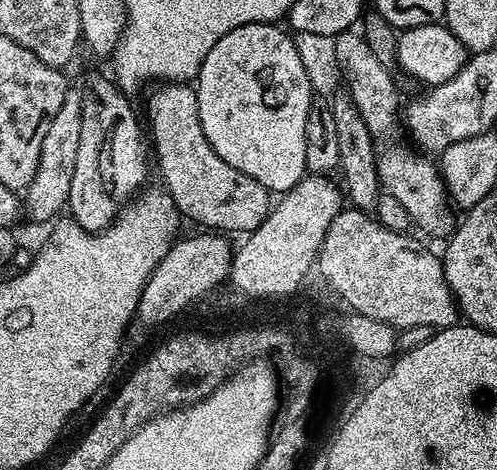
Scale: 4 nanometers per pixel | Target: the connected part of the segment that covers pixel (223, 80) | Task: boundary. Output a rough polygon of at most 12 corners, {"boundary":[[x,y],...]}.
{"boundary":[[277,23],[208,50],[200,122],[270,194],[307,175],[312,89]]}

